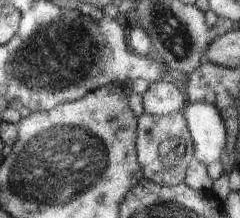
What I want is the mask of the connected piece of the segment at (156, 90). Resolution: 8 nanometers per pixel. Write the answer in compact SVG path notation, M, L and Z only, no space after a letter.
M168 77L150 82L140 95L142 112L148 115L182 110L186 101L180 85Z

